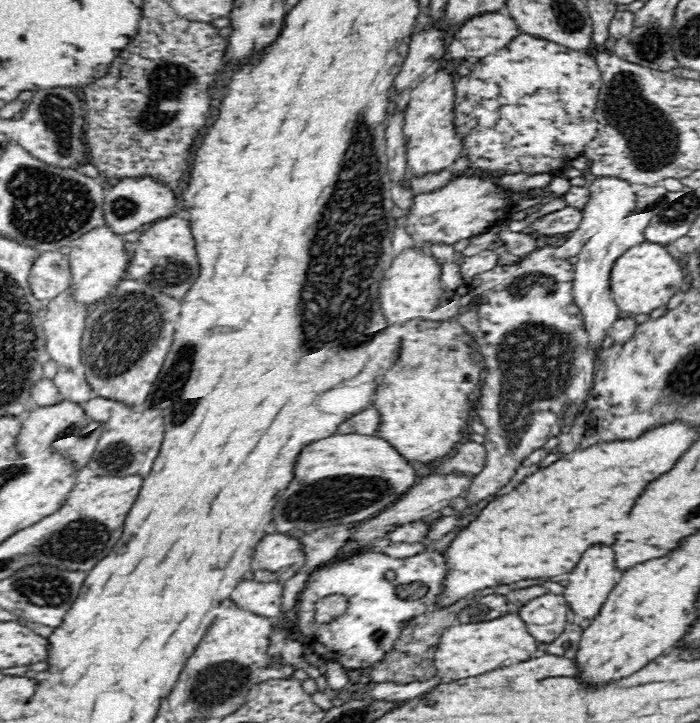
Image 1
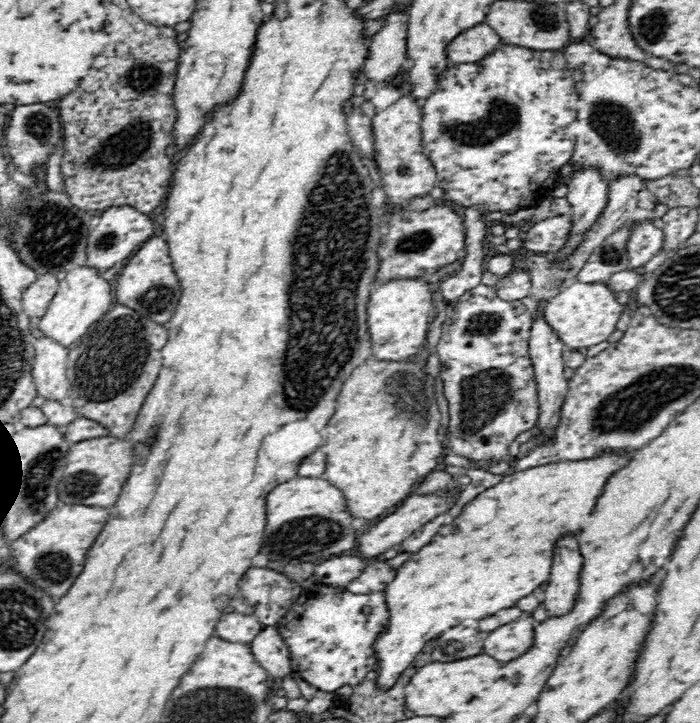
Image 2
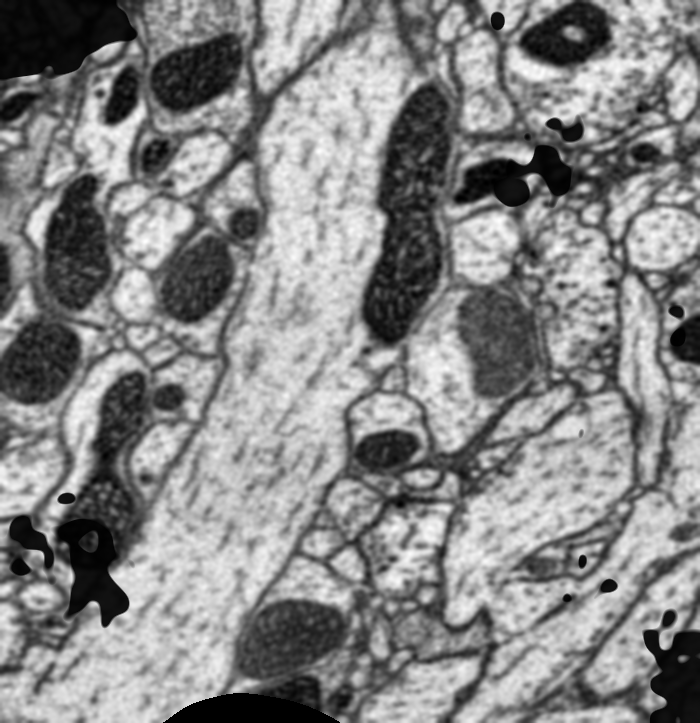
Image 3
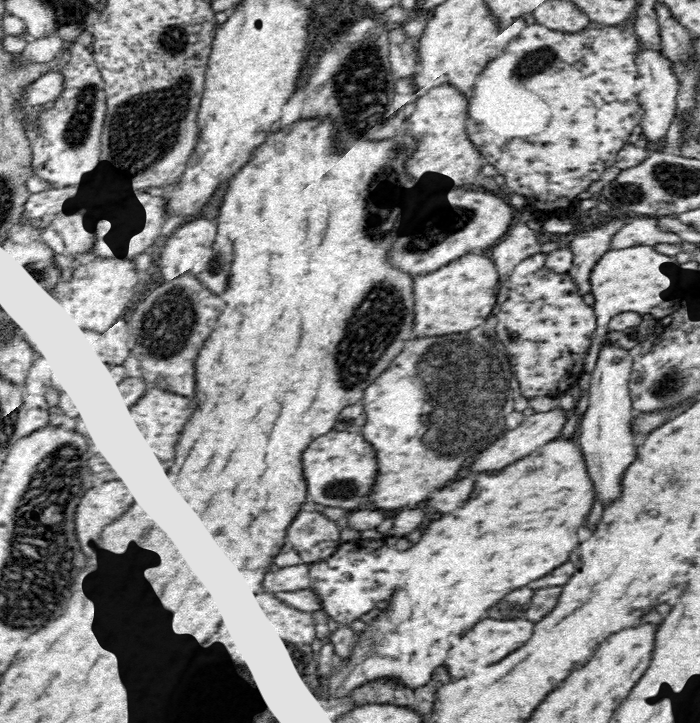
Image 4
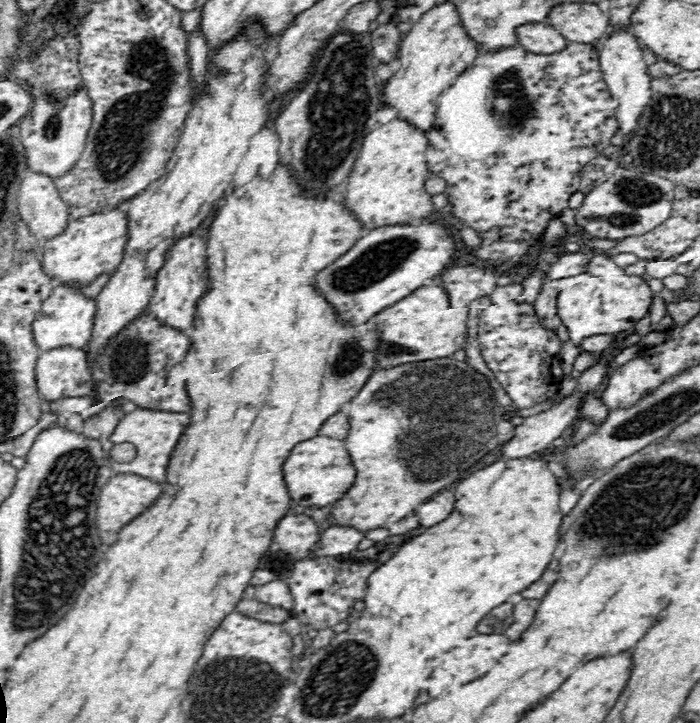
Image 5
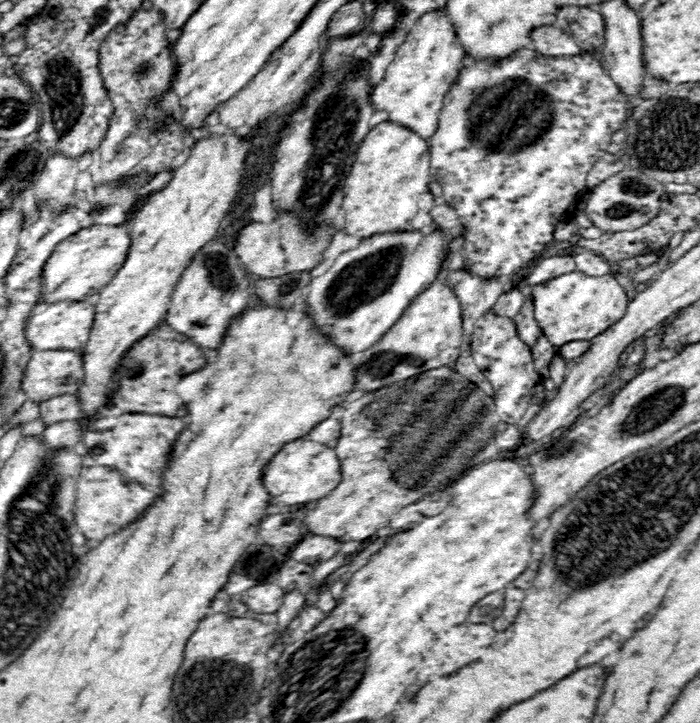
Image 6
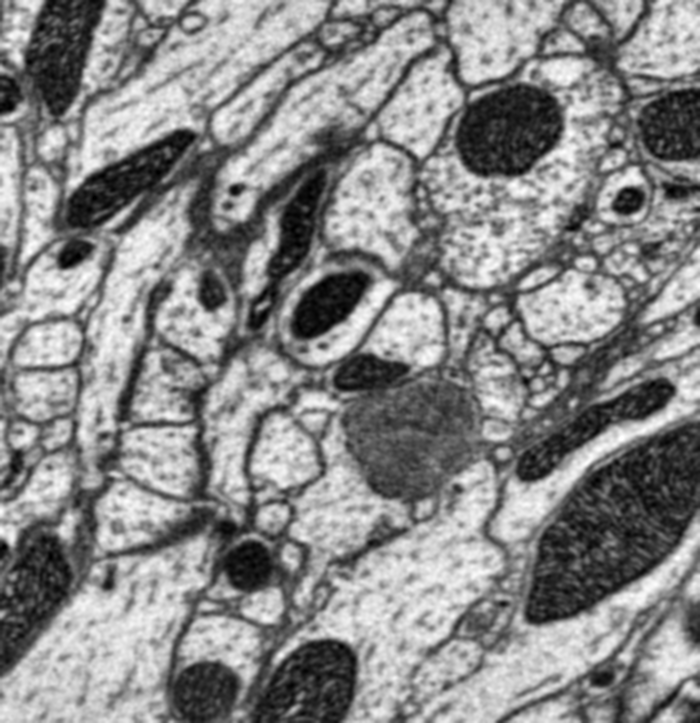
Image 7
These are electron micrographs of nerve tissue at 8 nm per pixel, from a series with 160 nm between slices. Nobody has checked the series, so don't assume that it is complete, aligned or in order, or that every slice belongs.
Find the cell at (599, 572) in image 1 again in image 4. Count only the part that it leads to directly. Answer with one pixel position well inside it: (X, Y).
(606, 434)

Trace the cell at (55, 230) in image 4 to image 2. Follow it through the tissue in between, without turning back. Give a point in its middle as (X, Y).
(37, 299)

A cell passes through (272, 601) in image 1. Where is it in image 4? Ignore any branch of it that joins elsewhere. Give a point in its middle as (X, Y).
(289, 579)

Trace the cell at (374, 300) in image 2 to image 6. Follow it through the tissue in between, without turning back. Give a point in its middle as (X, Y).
(432, 333)

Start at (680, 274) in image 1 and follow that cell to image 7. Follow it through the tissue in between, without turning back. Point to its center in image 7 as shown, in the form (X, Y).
(578, 308)

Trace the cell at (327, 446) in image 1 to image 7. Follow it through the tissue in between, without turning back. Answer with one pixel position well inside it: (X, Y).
(284, 454)

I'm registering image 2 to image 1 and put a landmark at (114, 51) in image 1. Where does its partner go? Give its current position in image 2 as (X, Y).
(97, 69)

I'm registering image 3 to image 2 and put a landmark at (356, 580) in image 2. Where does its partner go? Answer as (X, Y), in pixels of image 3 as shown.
(445, 497)

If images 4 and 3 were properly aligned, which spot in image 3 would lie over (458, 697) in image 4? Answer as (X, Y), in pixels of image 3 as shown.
(492, 656)

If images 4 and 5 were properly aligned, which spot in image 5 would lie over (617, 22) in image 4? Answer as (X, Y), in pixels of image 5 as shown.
(591, 38)

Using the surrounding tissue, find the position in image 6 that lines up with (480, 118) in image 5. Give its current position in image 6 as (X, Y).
(486, 108)

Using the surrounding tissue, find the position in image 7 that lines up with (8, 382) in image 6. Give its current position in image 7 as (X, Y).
(17, 392)

